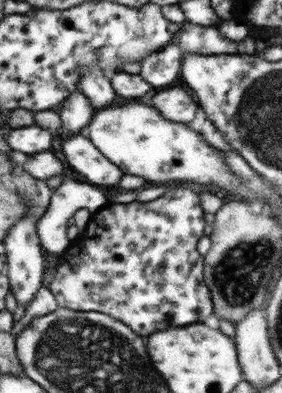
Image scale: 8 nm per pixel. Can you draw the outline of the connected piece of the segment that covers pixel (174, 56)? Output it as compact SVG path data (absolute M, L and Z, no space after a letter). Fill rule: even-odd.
M174 38L166 48L153 52L141 60L140 75L153 88L168 87L179 78L183 57L184 52Z

